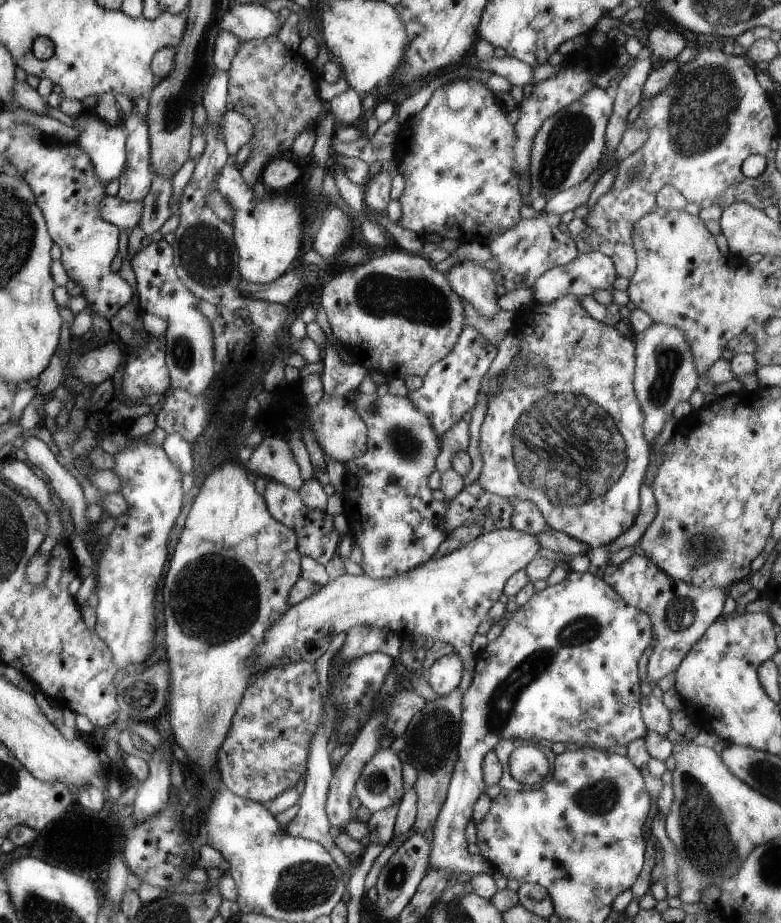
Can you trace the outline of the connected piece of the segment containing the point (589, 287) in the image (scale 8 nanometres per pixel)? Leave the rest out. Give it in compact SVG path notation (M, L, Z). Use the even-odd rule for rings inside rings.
M598 251L579 253L565 265L557 266L547 270L531 286L533 302L548 304L566 295L583 297L591 296L593 292L612 288L613 282L617 279L617 272L613 260Z

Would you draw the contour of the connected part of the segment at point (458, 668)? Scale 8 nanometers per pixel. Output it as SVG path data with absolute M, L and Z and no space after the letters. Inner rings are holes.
M454 650L437 658L428 669L426 680L439 695L452 692L464 676L464 665L460 655Z

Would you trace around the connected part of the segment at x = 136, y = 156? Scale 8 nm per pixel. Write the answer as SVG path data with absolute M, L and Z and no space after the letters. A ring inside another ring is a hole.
M133 111L125 117L124 128L128 131L125 149L127 152L126 164L122 174L118 177L120 182L117 195L125 199L143 198L150 192L154 172L152 172L149 143L149 124L138 113Z

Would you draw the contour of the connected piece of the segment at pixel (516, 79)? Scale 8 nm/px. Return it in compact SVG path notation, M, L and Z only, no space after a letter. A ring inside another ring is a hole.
M506 55L504 58L498 59L494 56L487 61L479 60L478 65L478 69L491 70L493 74L503 76L510 81L512 86L518 85L527 90L534 84L532 77L534 67L517 58Z

